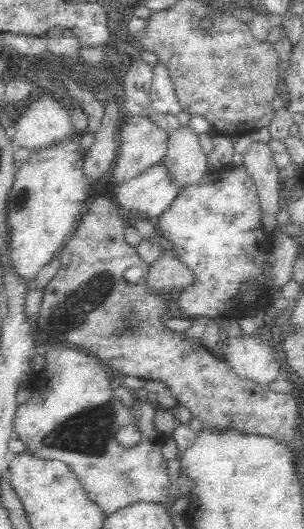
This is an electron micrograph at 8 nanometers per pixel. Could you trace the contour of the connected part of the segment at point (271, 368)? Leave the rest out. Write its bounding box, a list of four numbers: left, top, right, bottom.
[226,335,287,387]

